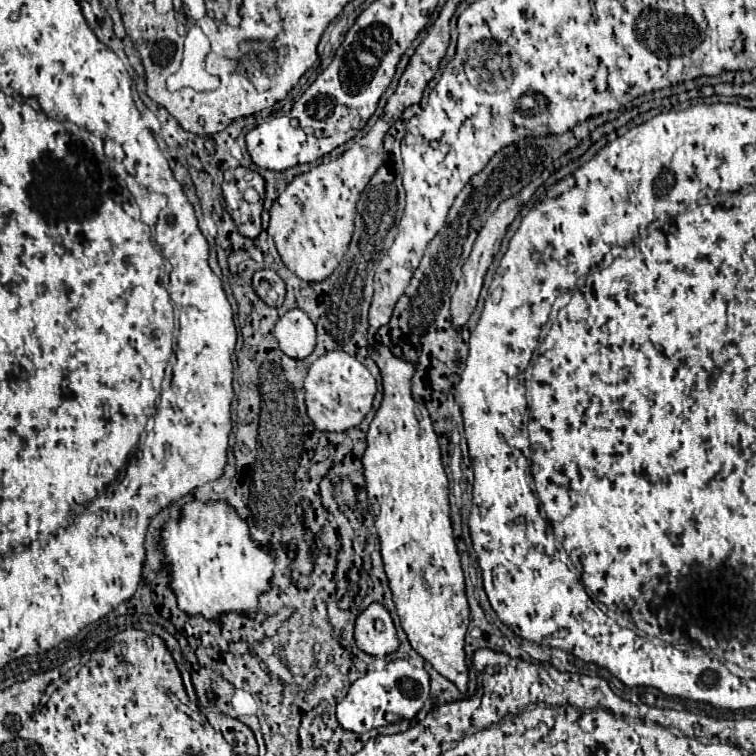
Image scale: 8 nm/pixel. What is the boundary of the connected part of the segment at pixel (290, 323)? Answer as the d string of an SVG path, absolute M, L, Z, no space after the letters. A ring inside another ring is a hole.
M301 309L287 311L275 325L275 339L285 355L293 359L305 359L315 347L315 325Z

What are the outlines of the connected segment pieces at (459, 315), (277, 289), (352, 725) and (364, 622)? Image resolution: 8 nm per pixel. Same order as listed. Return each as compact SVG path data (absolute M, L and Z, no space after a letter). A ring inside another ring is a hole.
M505 201L497 209L497 213L493 213L489 217L489 221L483 225L481 233L477 235L477 241L473 243L473 251L471 251L469 259L465 261L465 265L463 265L463 277L461 277L461 281L457 285L457 291L451 299L451 319L453 319L455 329L461 329L467 323L469 315L473 313L473 309L477 305L477 299L479 299L479 293L481 293L481 287L483 287L483 277L485 277L489 265L493 263L493 255L501 247L501 241L503 241L503 235L507 233L507 227L509 227L509 201Z
M261 269L253 275L253 289L269 307L281 307L285 299L285 283L273 269Z
M395 659L383 669L367 671L365 677L357 679L347 697L337 705L337 721L343 729L353 733L367 733L375 727L385 727L397 721L411 721L429 699L429 673L413 667L405 659Z
M371 603L357 617L355 635L357 635L355 639L357 647L375 657L385 657L395 653L401 643L389 611L379 603Z

